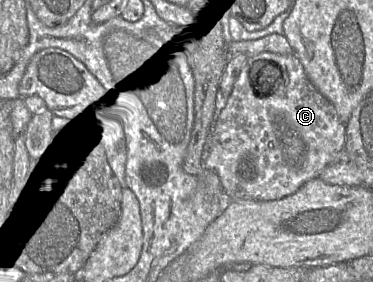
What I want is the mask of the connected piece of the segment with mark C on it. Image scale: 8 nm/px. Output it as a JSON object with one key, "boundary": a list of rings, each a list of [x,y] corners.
{"boundary":[[[261,52],[248,57],[226,105],[217,114],[203,165],[218,175],[231,201],[277,200],[297,192],[307,181],[318,178],[336,155],[345,150],[345,141],[345,124],[332,103],[310,82],[297,56],[294,53]]]}

